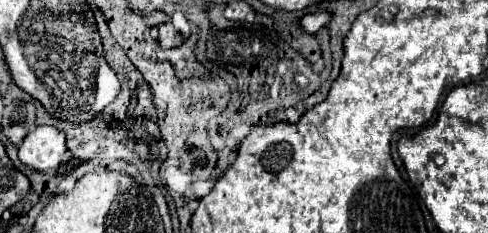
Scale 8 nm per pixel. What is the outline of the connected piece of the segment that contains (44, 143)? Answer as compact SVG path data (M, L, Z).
M53 125L35 127L19 147L21 163L41 173L55 171L61 165L65 153L65 133Z

